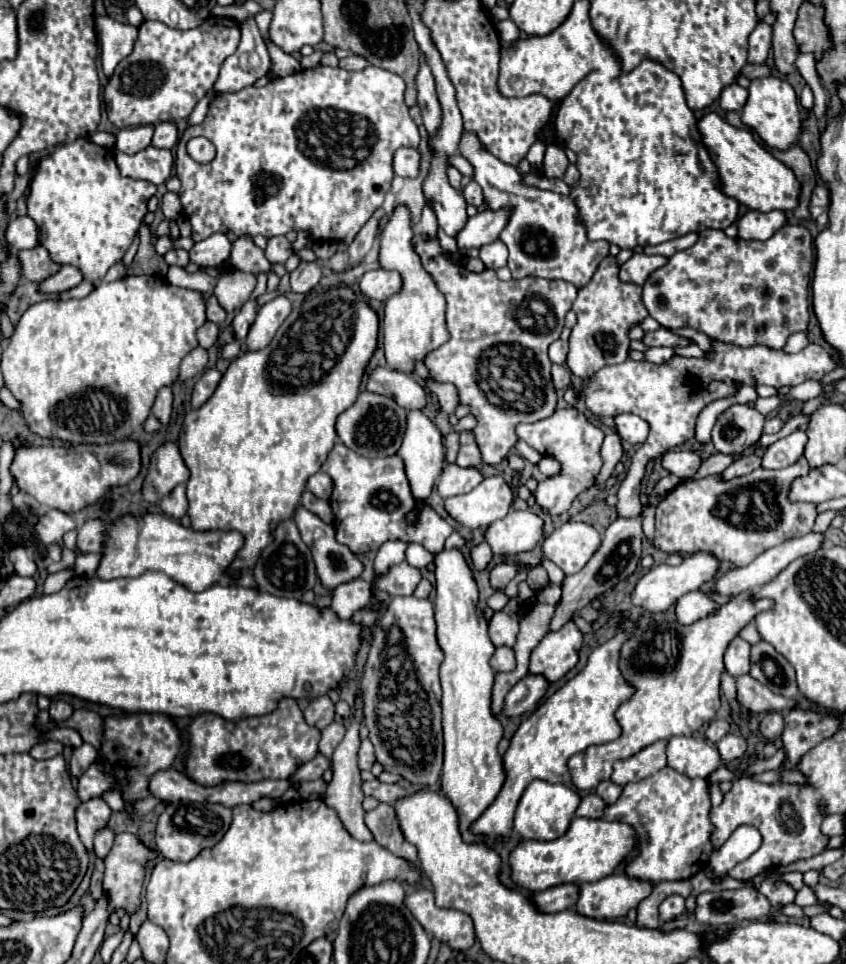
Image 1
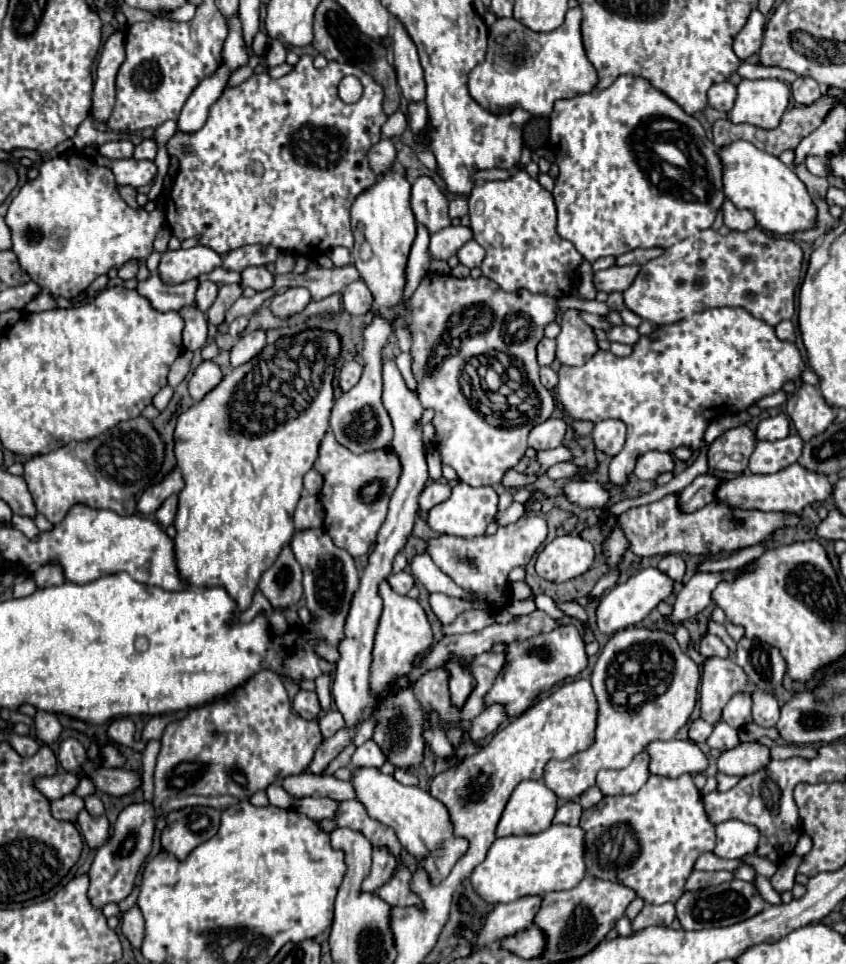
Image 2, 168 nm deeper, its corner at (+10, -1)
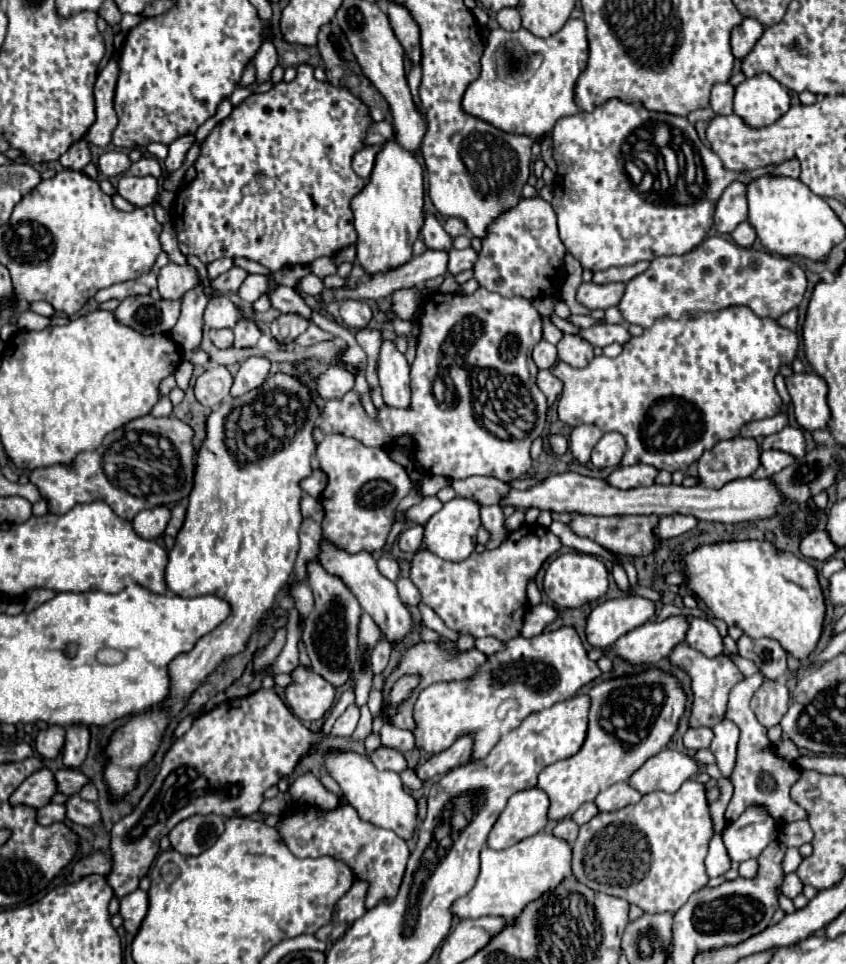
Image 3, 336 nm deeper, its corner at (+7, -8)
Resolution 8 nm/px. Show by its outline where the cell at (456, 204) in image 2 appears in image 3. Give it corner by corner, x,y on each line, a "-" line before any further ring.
455,216
445,220
445,230
449,232
449,236
459,236
459,234
467,234
469,232
467,224
463,224
463,220
459,220

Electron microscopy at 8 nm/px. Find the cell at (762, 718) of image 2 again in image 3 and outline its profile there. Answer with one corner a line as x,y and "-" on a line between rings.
785,678
775,680
775,682
765,680
761,688
755,692
751,700
751,708
757,720
765,728
771,728
771,726
777,726
781,718
785,716
787,702
789,702
789,690
785,686

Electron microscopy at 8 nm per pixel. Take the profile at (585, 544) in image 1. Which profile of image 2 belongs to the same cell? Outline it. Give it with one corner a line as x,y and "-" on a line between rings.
574,535
556,537
536,559
536,571
546,581
566,583
584,575
594,565
594,547

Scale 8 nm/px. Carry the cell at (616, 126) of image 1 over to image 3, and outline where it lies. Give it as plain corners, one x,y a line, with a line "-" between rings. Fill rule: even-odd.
619,98
607,100
593,112
577,112
575,116
561,118
551,132
551,138
553,158
557,162
559,174
555,180
557,190
553,190
555,198
551,204
557,214
559,236
571,256
577,258
581,266
591,272
607,270
611,266
627,266
641,260
653,260
657,256
685,254
693,250
713,226
715,204
723,194
723,188
727,188
727,184
735,180
749,182
761,174
761,170
727,172
719,156
715,156
715,152
711,152
711,148
701,142
695,126
687,118
667,112
651,112
639,102
623,102
-
659,142
663,146
669,146
677,154
677,158
683,160
683,168
687,168
687,182
681,188
683,192
679,190
677,204
671,204
671,196
667,196
667,188
663,188
659,172
653,174
651,168
639,158
643,144
659,146

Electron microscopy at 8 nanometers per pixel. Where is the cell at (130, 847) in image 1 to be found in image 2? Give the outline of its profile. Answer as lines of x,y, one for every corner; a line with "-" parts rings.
82,809
78,813
78,819
76,819
76,825
80,827
86,843
90,847
100,847
106,839
108,839
108,831
110,831
110,825
108,825
108,819
106,815
100,815
100,817
92,817
86,809

